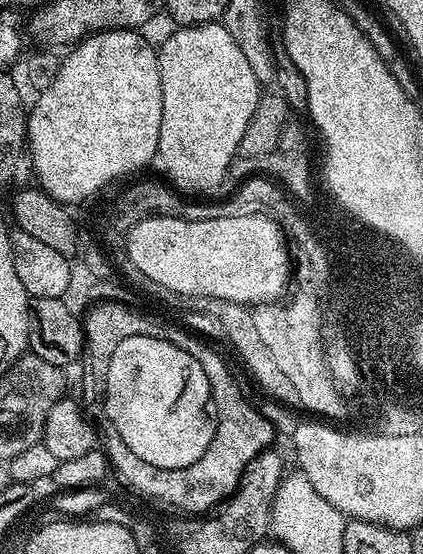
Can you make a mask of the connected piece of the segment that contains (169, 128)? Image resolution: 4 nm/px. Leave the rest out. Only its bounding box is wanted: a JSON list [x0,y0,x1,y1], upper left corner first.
[158,22,262,192]

